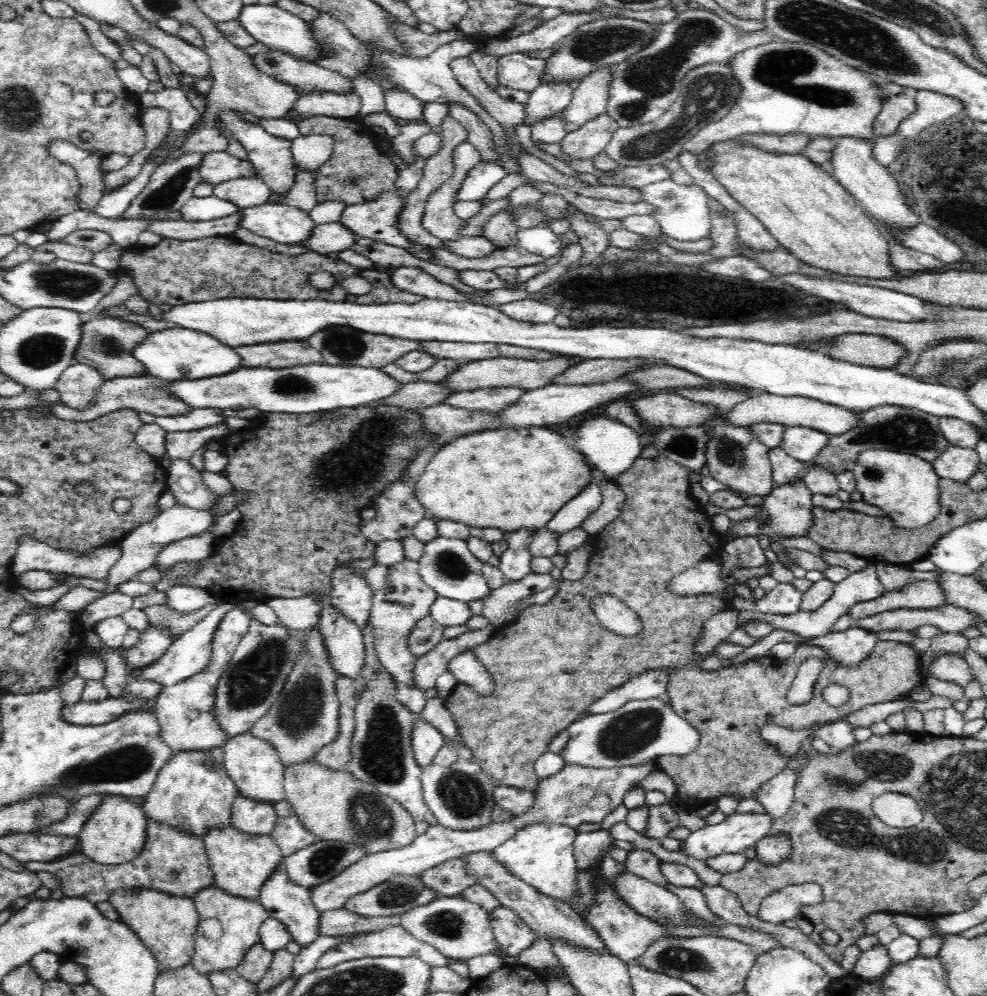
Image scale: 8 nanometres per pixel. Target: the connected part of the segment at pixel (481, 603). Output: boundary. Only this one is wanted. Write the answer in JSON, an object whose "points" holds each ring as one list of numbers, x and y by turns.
{"points":[[530,572,518,582,505,582,500,588,492,589,486,598,466,602,471,616,483,616,497,627,508,624,520,614,519,606,536,592,550,588,555,580,550,574]]}

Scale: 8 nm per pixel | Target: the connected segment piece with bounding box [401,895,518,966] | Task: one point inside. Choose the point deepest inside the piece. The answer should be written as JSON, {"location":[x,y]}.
{"location":[459,929]}

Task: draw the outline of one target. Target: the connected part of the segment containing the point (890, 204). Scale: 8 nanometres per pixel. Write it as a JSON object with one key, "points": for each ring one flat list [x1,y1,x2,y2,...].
{"points":[[830,136,836,148,832,148,832,160,828,160,832,175,845,189,857,199,866,213,874,220,885,224,886,228,912,228,922,223,922,218,912,212,906,201,906,196,900,192,898,182,890,175,888,167,880,165,872,156,872,143,861,138,848,138,844,136]]}

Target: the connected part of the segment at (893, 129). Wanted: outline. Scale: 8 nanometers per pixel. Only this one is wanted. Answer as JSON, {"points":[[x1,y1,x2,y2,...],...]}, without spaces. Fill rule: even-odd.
{"points":[[915,90,902,92,893,97,882,96,882,110,874,120,877,136,890,136,898,132,902,120,916,112]]}

